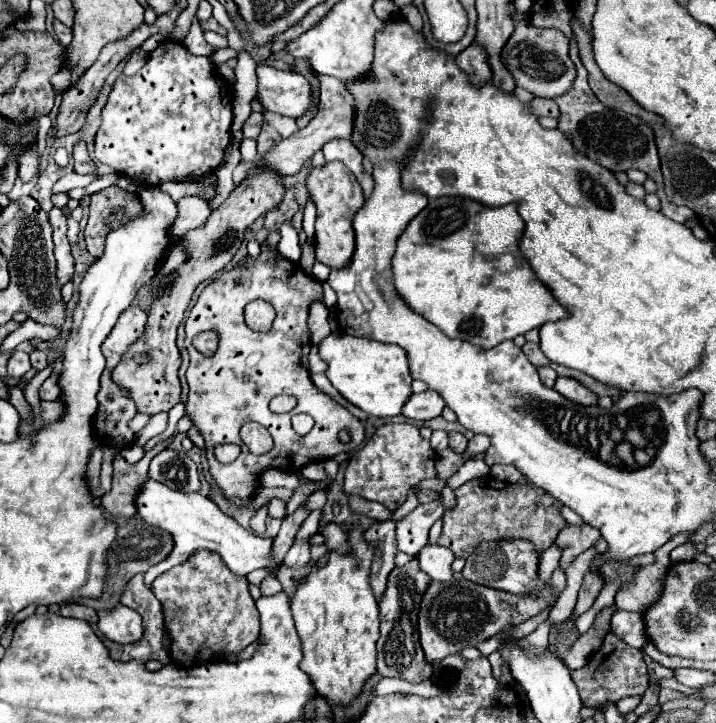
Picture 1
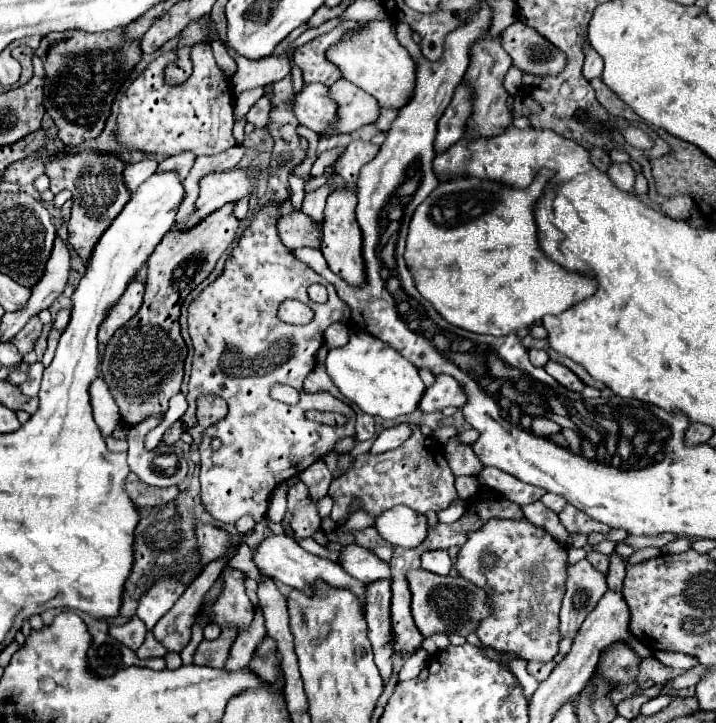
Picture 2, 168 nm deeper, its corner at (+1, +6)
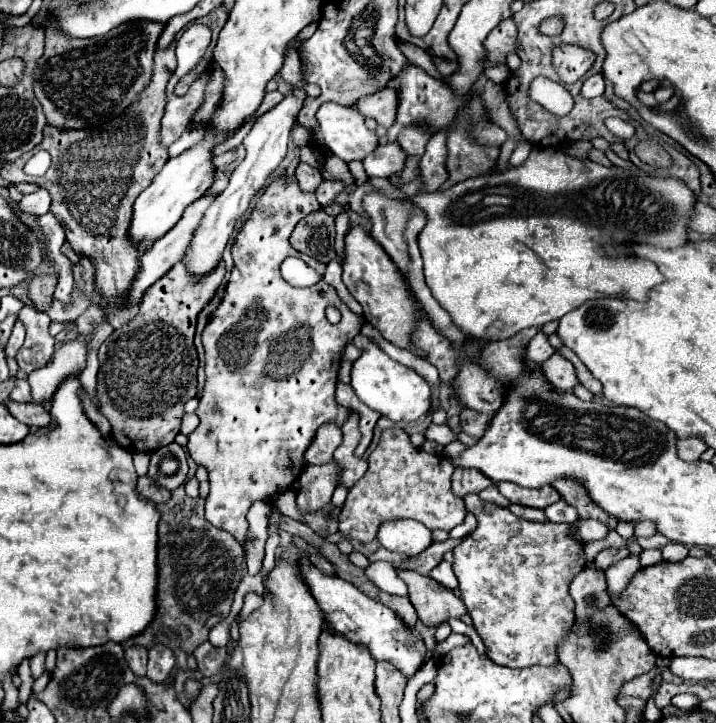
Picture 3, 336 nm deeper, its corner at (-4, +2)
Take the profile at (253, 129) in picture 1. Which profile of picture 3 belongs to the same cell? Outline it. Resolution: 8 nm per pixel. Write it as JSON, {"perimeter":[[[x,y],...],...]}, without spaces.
{"perimeter":[[[274,90],[274,92],[268,92],[266,96],[264,96],[264,100],[262,100],[262,104],[260,104],[260,110],[256,112],[256,116],[262,116],[262,114],[266,114],[268,110],[272,110],[276,104],[280,104],[284,100],[284,96],[278,92],[278,90]]]}

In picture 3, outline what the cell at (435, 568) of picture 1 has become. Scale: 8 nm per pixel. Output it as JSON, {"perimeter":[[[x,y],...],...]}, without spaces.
{"perimeter":[[[442,560],[442,562],[430,572],[430,578],[434,578],[436,582],[440,582],[442,586],[446,586],[446,588],[450,588],[450,590],[454,590],[454,588],[458,586],[458,580],[456,580],[456,576],[454,576],[452,564],[446,562],[446,560]]]}

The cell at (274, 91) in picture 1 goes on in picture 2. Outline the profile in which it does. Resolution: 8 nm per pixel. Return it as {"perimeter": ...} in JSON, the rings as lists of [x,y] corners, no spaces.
{"perimeter":[[[305,84],[299,96],[295,96],[295,116],[299,124],[321,134],[333,118],[337,118],[337,106],[329,98],[329,88],[323,84]]]}

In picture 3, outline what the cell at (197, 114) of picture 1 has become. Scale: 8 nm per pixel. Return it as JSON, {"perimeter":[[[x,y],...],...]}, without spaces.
{"perimeter":[[[172,74],[168,80],[168,86],[166,86],[166,108],[164,108],[160,134],[158,134],[158,142],[166,148],[170,144],[174,144],[182,136],[182,132],[192,124],[198,108],[204,102],[206,84],[210,82],[210,76],[196,78],[194,84],[190,86],[190,92],[186,92],[184,96],[174,94],[176,82],[178,82],[178,78],[176,78],[176,74]]]}

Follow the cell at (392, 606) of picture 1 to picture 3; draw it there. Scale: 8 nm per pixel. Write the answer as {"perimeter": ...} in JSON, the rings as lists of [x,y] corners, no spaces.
{"perimeter":[[[448,538],[444,542],[432,542],[418,556],[402,560],[400,566],[398,566],[398,570],[414,570],[414,572],[420,572],[420,574],[430,574],[430,570],[442,562],[444,554],[448,550],[454,550],[458,544],[460,544],[460,540],[456,540],[456,538]]]}

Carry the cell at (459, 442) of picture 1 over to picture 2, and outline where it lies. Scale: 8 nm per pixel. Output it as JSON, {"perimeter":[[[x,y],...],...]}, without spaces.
{"perimeter":[[[449,438],[445,442],[445,458],[455,476],[479,476],[483,470],[479,458],[473,454],[473,448],[457,442],[457,438]]]}

